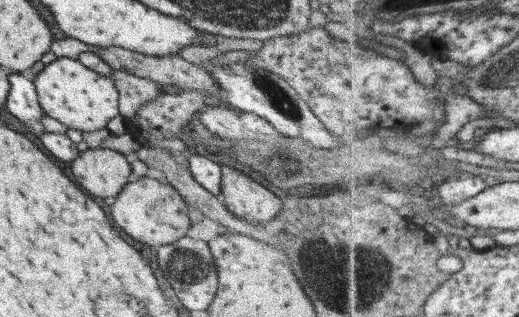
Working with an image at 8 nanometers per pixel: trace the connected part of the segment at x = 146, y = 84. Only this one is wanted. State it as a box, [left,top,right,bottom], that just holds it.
[110,69,159,119]

